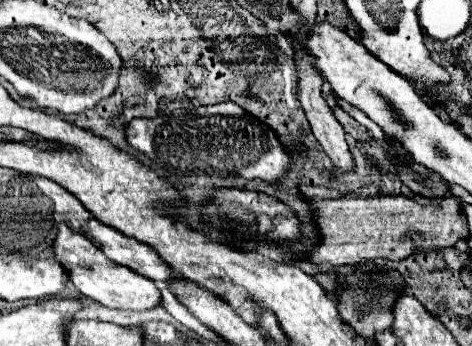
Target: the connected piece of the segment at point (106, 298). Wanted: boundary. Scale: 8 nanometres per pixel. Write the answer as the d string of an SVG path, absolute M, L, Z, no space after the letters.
M59 225L59 233L51 247L61 267L65 267L73 285L85 297L101 303L103 307L129 309L129 311L151 311L161 305L161 293L151 279L135 273L133 269L125 265L117 265L115 261L109 261L101 253L101 249L97 249L97 245L93 245L85 235L73 233L67 225Z

